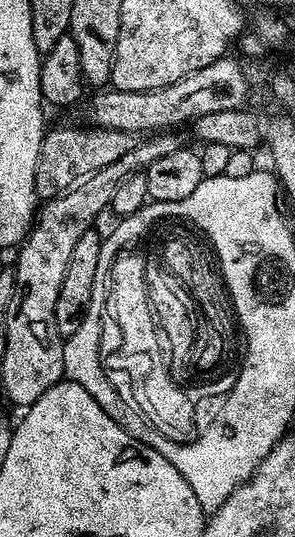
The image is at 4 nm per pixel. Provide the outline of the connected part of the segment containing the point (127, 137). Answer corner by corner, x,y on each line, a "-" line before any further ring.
62,125
59,129
50,127
43,132
36,159
36,183
34,184
36,195
40,199
49,199
67,193
85,177
100,171
100,167
108,167
108,163
116,162
116,159
135,147
135,134
79,125

